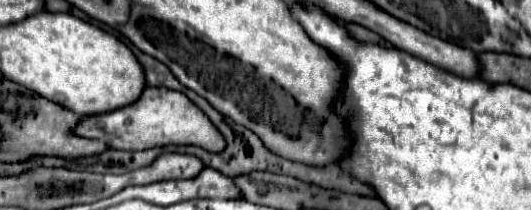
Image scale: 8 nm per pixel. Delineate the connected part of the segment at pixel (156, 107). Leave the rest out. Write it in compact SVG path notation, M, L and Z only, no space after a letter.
M146 87L140 101L128 107L104 115L84 117L84 121L76 127L76 135L102 139L112 149L126 151L144 151L164 145L196 145L210 153L220 153L220 149L226 147L222 133L214 129L214 123L202 113L202 109L198 109L198 105L194 105L184 93L166 87Z

